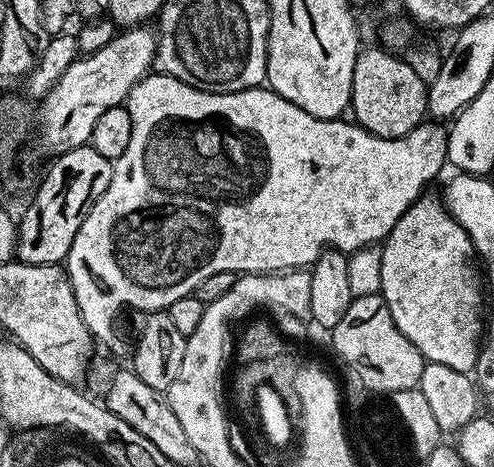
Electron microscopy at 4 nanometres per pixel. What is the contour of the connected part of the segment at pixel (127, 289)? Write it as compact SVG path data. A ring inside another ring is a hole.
M148 73L128 93L124 108L132 117L132 138L128 140L128 149L124 149L124 153L113 160L112 181L108 181L108 189L104 189L96 205L92 205L88 217L84 217L84 225L80 225L80 233L76 233L76 241L72 241L72 249L64 260L76 305L84 317L84 325L88 325L90 334L99 344L117 341L114 318L121 307L131 307L137 313L165 311L170 308L172 301L180 301L180 297L195 294L200 281L216 273L232 271L255 275L261 271L297 271L309 268L327 249L349 253L381 244L396 221L404 217L406 210L429 188L426 186L441 173L442 167L447 166L447 128L441 122L424 121L404 137L385 139L368 133L357 122L345 123L342 117L312 117L312 113L304 113L304 109L292 105L292 101L280 97L265 86L247 91L201 91L184 81L176 81L176 77L171 75Z

